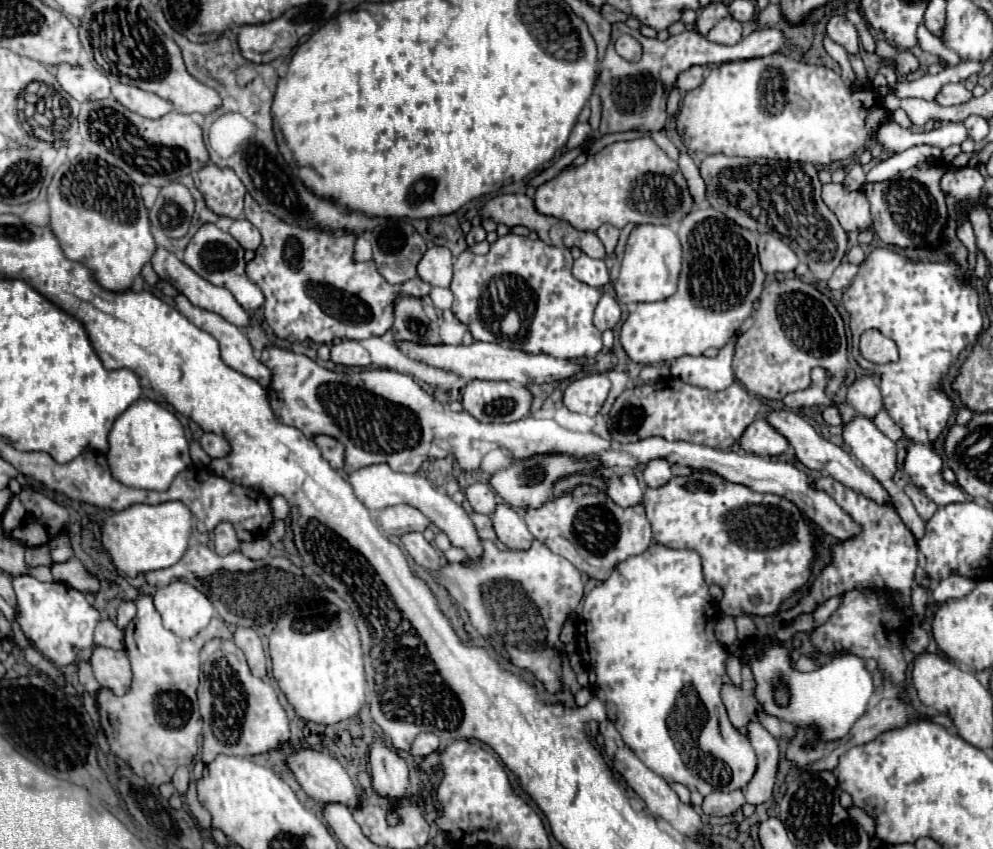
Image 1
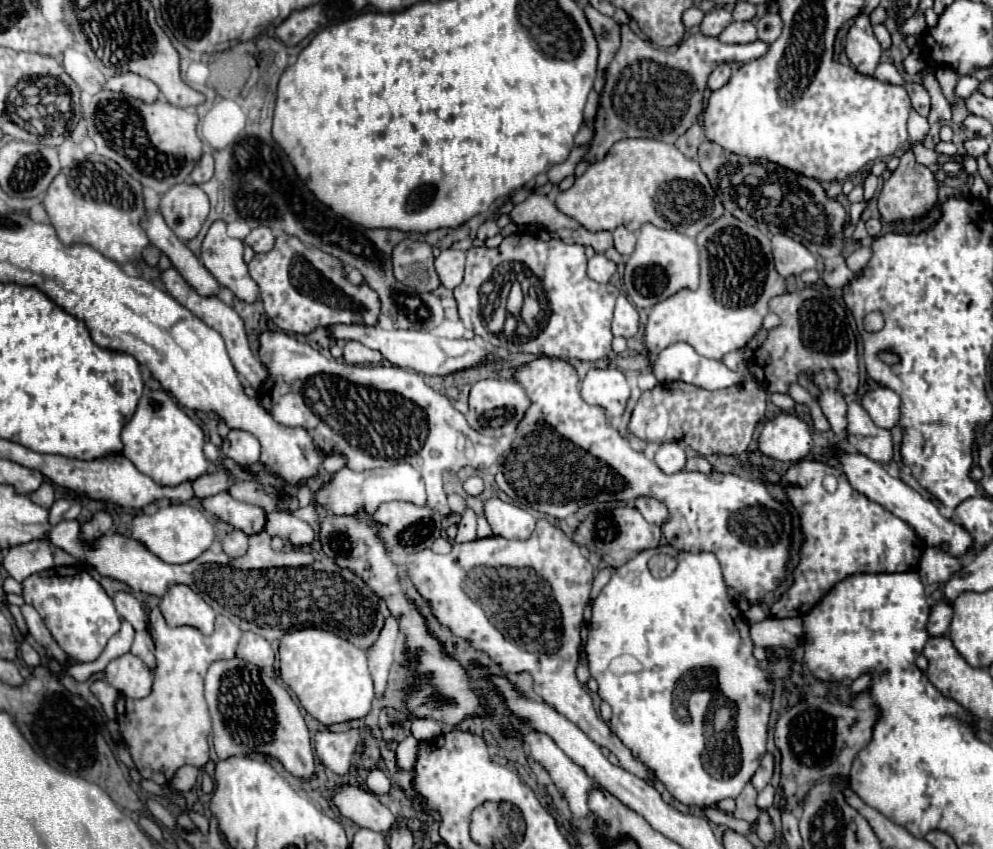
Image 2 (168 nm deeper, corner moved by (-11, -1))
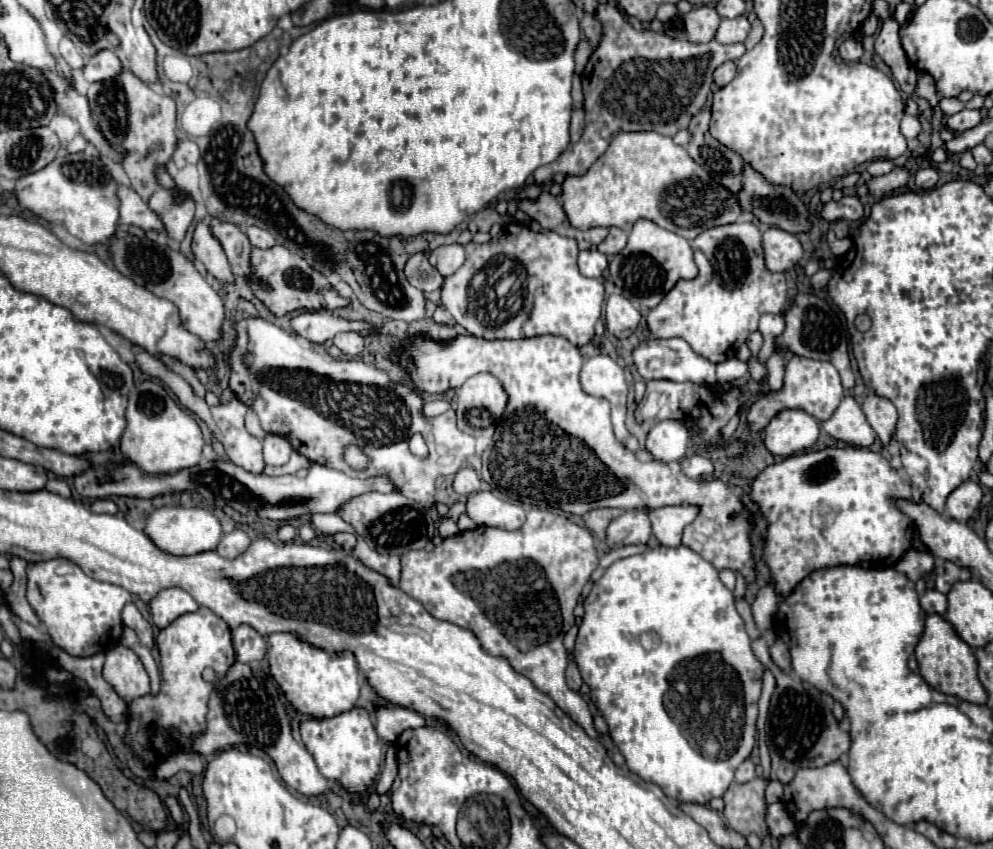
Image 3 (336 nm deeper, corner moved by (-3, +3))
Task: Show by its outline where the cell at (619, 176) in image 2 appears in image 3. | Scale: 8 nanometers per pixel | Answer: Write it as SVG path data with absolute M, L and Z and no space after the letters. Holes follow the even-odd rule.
M618 133L612 137L608 151L584 173L584 175L568 175L562 183L562 209L578 229L590 227L618 227L622 231L630 231L638 219L650 219L658 227L668 229L684 239L694 239L698 233L716 227L734 223L742 211L738 209L738 201L726 193L718 183L714 185L710 175L692 161L684 147L676 145L670 137L660 133Z

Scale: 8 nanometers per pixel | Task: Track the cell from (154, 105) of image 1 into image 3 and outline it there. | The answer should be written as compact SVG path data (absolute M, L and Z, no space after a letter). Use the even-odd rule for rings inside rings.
M106 51L106 53L98 53L98 57L92 57L90 63L84 67L84 77L86 81L94 83L94 81L108 81L108 79L114 79L116 75L120 75L124 71L120 59Z

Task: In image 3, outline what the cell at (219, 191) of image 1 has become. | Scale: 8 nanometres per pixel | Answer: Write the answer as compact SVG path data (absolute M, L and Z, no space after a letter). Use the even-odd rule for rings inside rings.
M178 141L178 149L174 151L174 157L172 157L172 163L182 169L186 167L188 163L196 165L200 159L200 149L194 141Z

